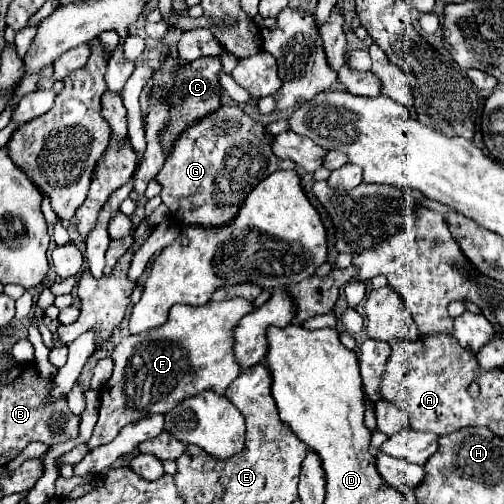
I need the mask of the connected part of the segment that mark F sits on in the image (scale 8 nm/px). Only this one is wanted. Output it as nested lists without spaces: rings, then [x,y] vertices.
[[[239,298],[209,302],[205,306],[175,304],[169,310],[169,322],[161,324],[161,328],[123,338],[111,354],[115,364],[113,376],[101,388],[99,420],[87,446],[109,444],[123,426],[155,412],[167,414],[177,402],[201,390],[223,394],[239,376],[239,366],[231,352],[231,330],[251,310],[253,302]]]

